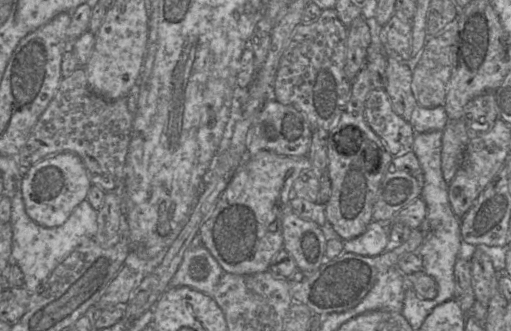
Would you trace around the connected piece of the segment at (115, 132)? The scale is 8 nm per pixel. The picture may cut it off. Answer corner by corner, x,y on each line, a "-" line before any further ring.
84,67
63,77
58,91
33,127
17,159
27,170
42,159
62,152
80,157
92,185
105,192
121,193
125,182
126,157
131,140
134,114
128,109
127,97
106,100
94,93

